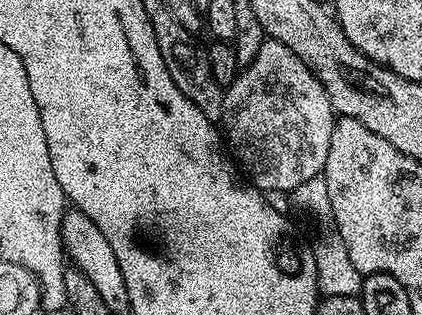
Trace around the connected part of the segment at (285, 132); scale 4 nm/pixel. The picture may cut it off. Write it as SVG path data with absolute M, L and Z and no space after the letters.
M270 38L260 43L252 64L238 73L236 80L226 87L224 93L221 128L228 147L230 144L238 158L238 165L245 168L246 177L252 185L269 194L287 194L307 180L322 175L337 118L318 78L285 44Z

